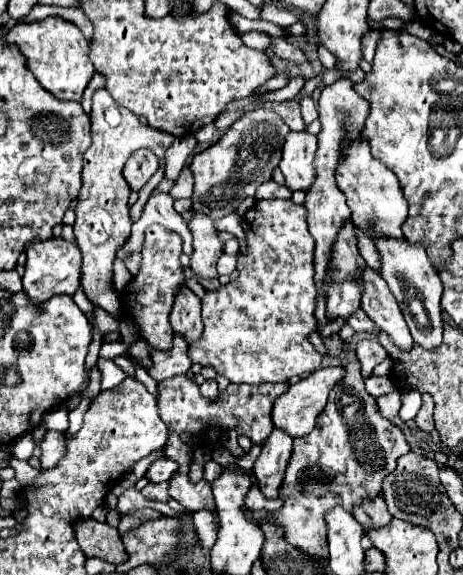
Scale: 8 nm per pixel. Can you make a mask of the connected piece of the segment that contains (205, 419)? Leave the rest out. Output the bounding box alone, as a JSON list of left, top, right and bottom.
[157,374,289,444]

